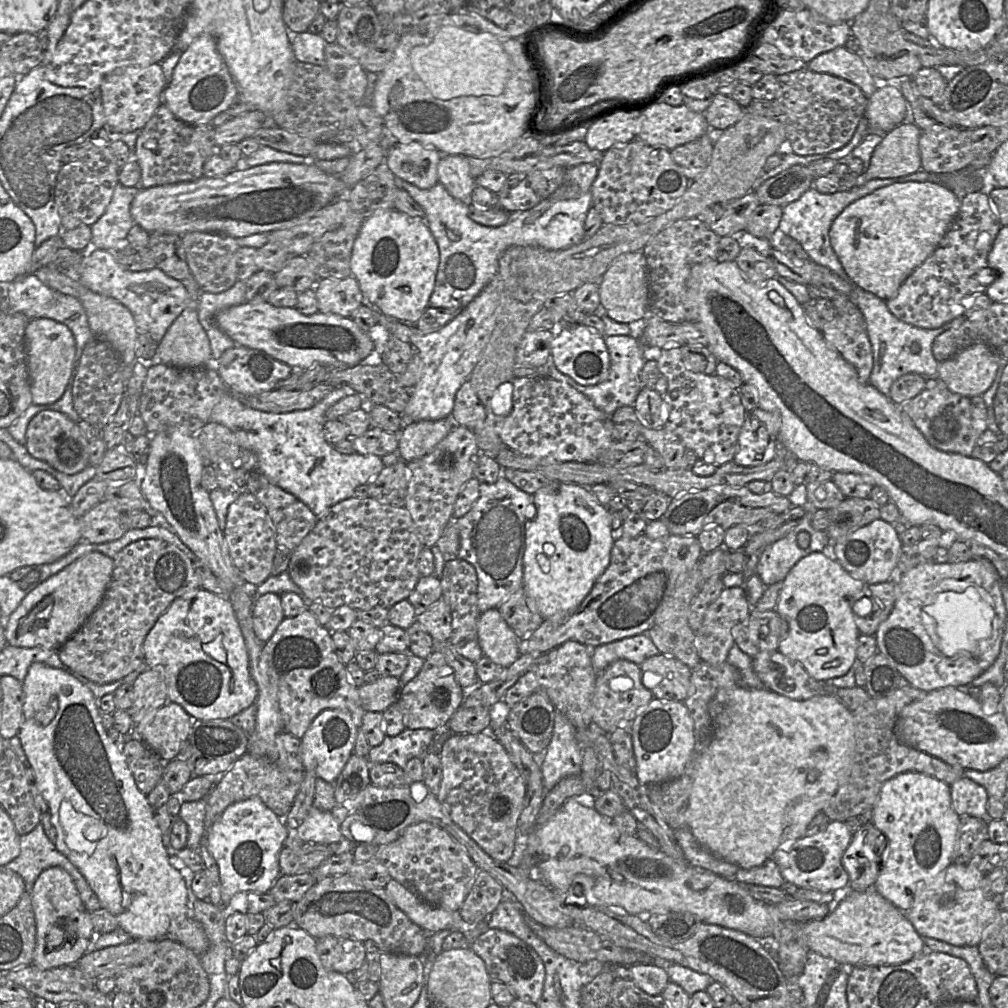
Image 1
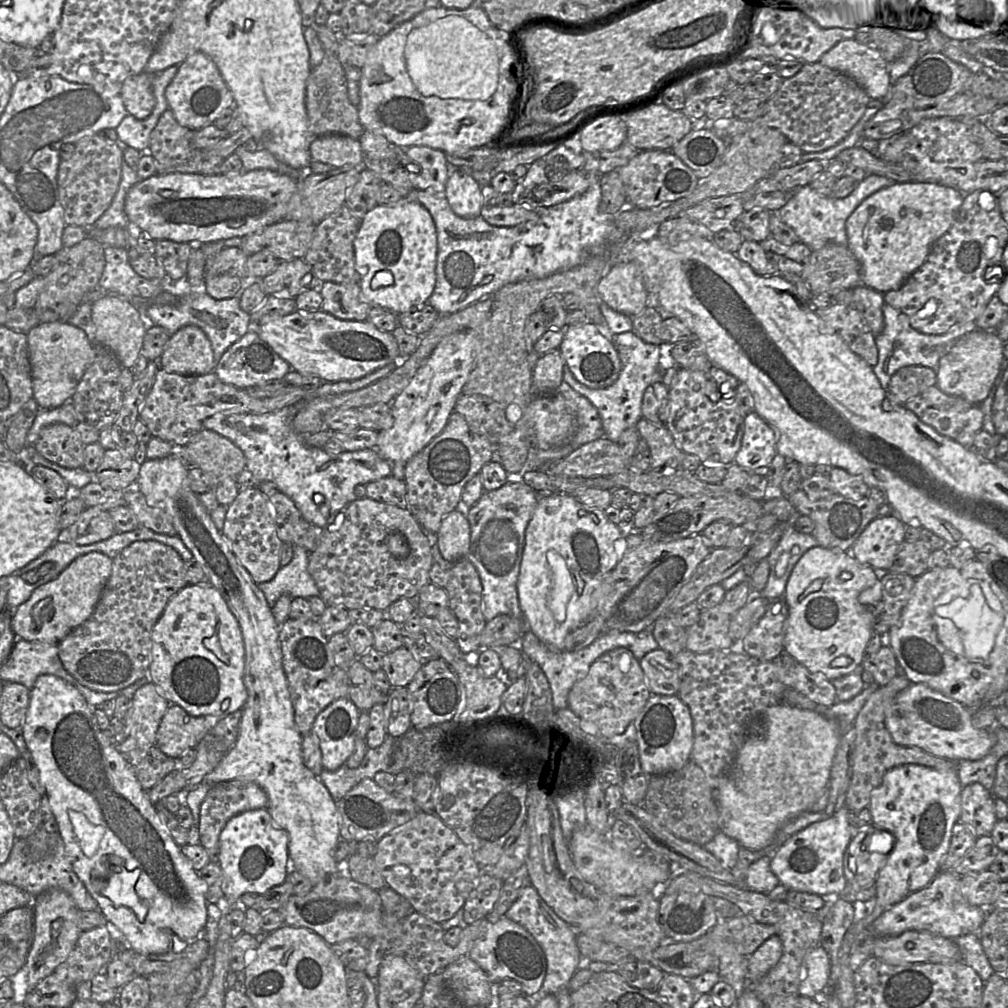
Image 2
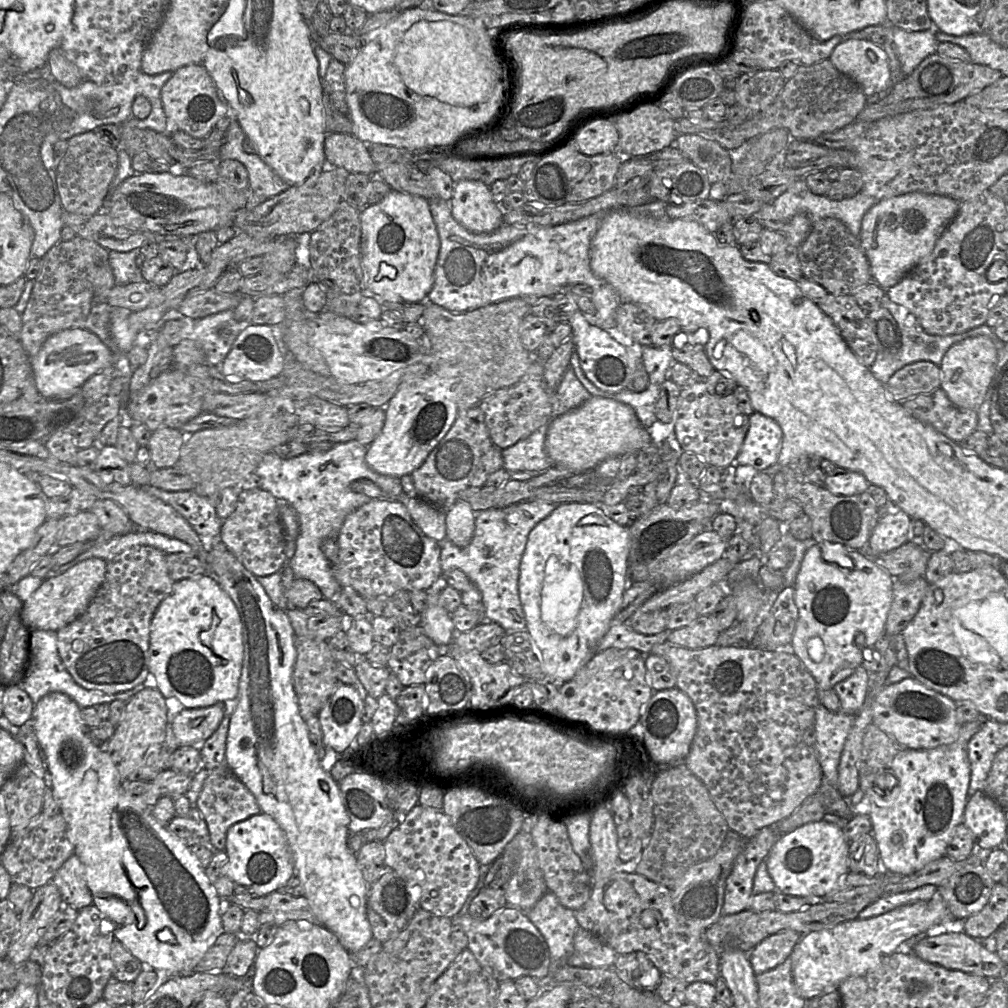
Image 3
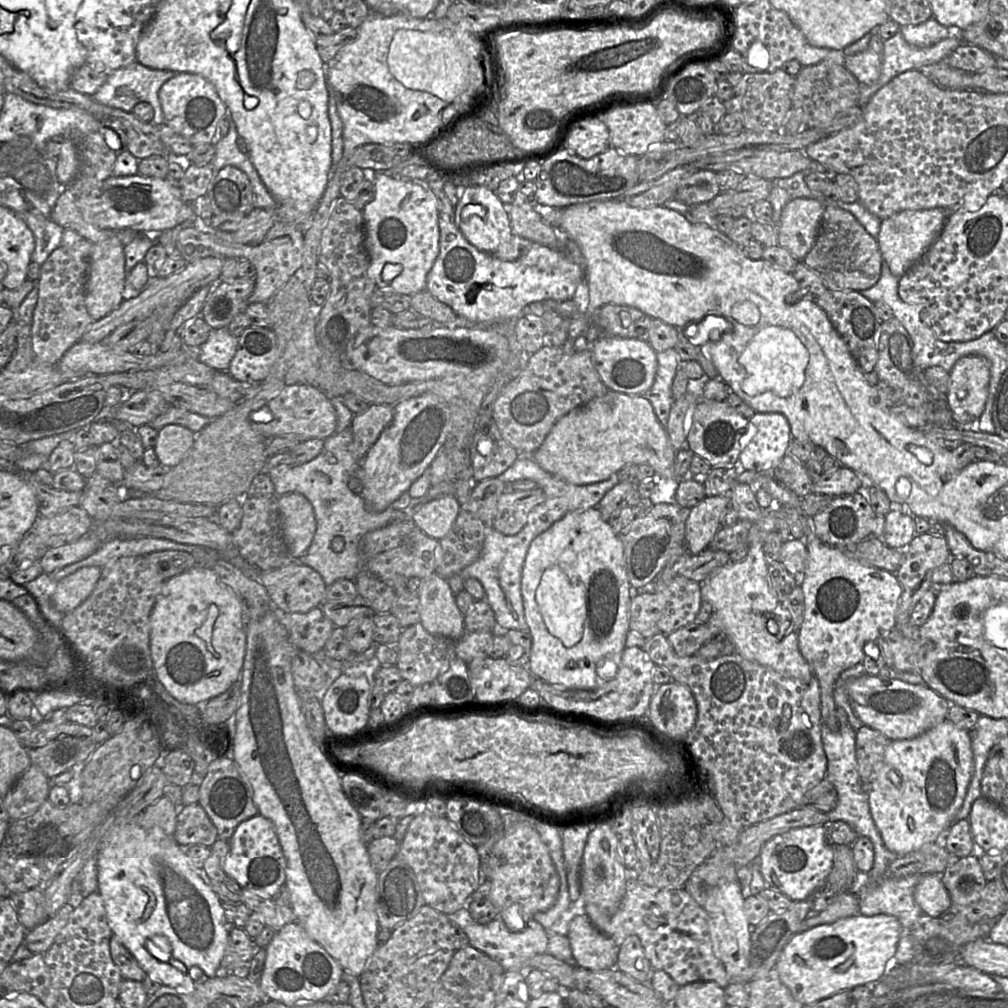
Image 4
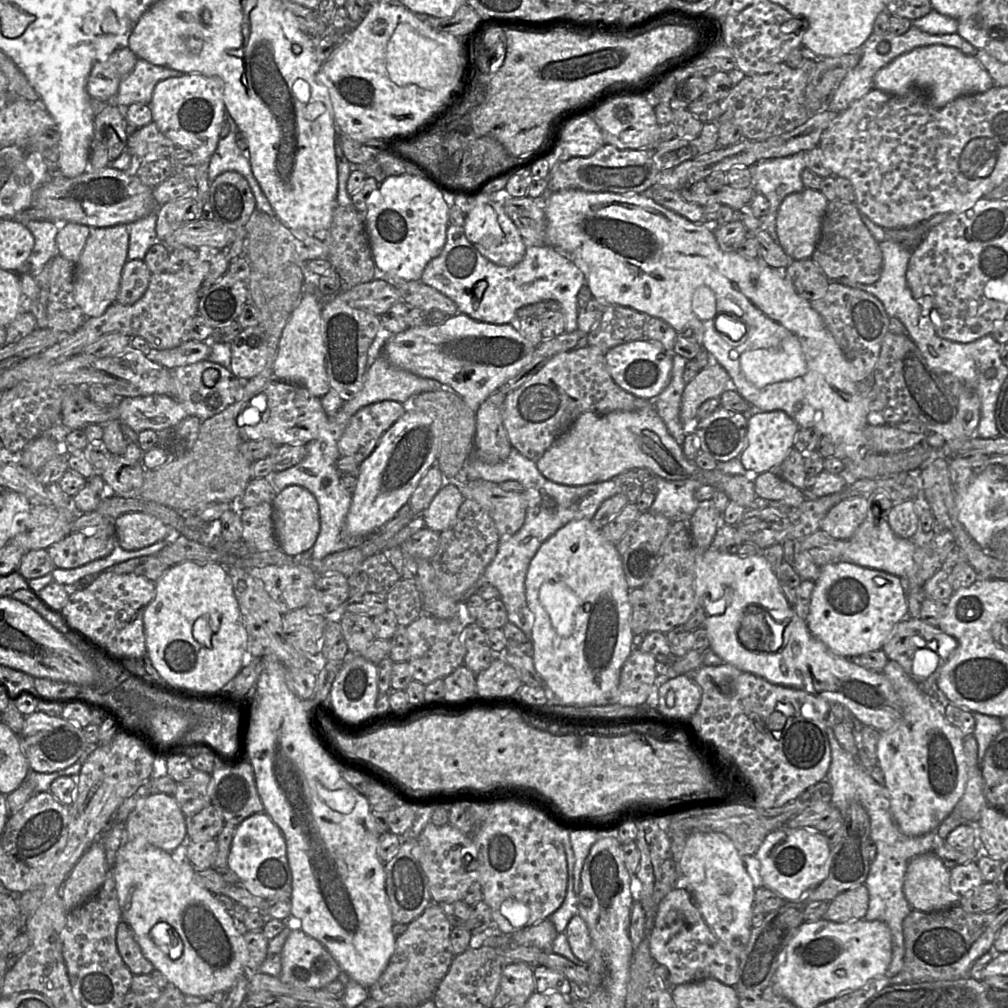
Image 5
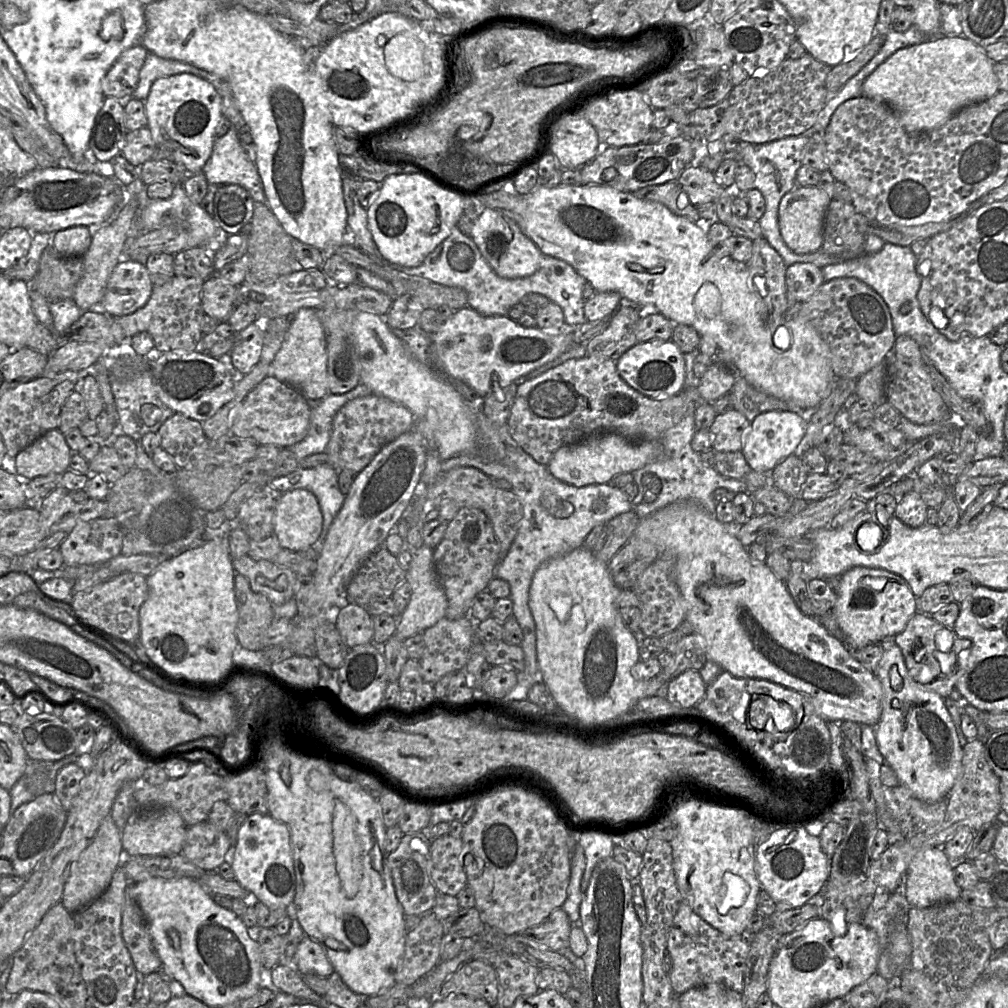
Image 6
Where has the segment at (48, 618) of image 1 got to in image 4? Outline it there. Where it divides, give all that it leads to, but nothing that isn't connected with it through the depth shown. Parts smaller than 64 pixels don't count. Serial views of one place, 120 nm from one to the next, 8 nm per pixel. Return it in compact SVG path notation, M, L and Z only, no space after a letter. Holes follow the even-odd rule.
M85 566L58 581L52 596L55 607L63 614L78 607L93 592L101 571L98 566Z

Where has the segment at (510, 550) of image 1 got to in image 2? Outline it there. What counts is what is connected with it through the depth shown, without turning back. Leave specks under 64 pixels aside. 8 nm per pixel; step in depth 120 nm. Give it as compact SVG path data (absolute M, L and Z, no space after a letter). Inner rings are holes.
M507 481L496 490L485 491L466 516L470 524L470 547L466 559L478 571L482 584L482 612L487 622L501 614L524 619L519 605L517 581L525 547L525 531L537 507L537 499L537 492L525 483Z

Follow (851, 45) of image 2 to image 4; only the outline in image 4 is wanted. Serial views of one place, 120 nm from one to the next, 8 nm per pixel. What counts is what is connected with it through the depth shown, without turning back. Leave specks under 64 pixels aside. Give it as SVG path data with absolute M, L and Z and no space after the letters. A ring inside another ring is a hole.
M879 26L873 27L869 31L872 36L866 49L856 54L846 56L844 60L845 68L856 78L859 83L863 83L866 85L871 85L875 81L877 81L881 73L883 60L883 40L877 32L878 27Z

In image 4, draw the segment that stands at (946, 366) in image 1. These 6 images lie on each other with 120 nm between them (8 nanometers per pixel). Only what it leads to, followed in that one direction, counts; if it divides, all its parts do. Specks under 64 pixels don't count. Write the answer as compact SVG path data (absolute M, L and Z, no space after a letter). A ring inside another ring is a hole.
M983 356L960 358L949 372L947 401L957 426L974 426L985 408L990 363Z

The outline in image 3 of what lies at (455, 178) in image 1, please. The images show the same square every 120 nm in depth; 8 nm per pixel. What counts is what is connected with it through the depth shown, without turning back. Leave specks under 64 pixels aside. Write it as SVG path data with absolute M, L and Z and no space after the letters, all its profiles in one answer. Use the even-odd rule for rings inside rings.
M461 180L455 183L453 196L449 201L452 216L467 230L477 234L494 232L503 224L504 210L496 203L488 186L477 180Z

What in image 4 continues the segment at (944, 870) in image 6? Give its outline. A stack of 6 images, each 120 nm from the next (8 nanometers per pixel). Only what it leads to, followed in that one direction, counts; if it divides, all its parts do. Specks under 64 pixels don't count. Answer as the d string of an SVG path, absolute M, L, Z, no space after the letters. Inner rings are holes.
M925 874L914 891L914 899L922 913L941 916L952 907L951 897L939 874Z

